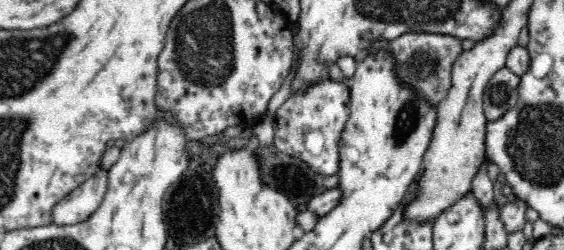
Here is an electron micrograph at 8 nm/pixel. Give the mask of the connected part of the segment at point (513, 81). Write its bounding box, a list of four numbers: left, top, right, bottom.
[484,67,520,122]

